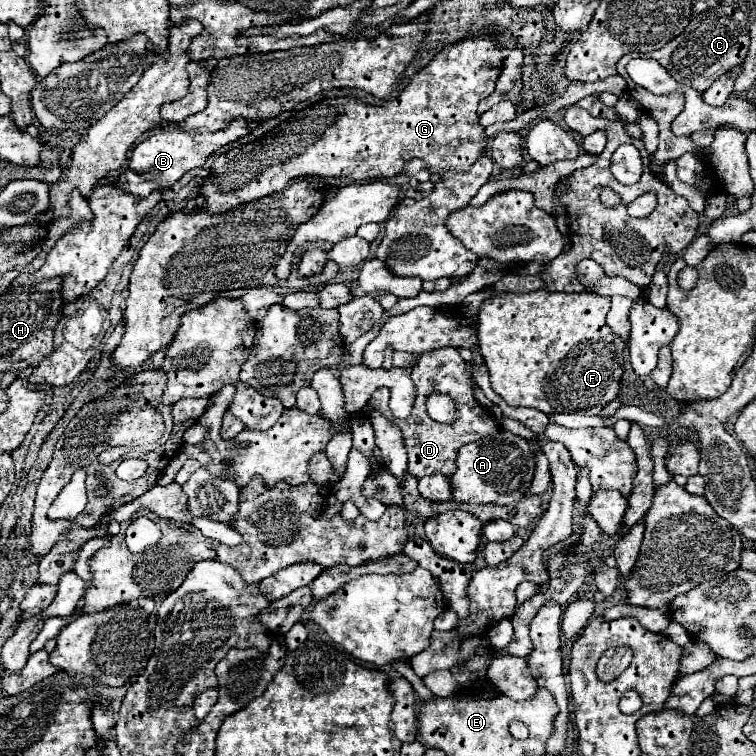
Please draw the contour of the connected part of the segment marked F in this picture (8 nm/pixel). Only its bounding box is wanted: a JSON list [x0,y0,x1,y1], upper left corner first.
[478,292,626,414]

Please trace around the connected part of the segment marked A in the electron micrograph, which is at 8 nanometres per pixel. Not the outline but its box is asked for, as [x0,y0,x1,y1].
[450,430,534,504]

